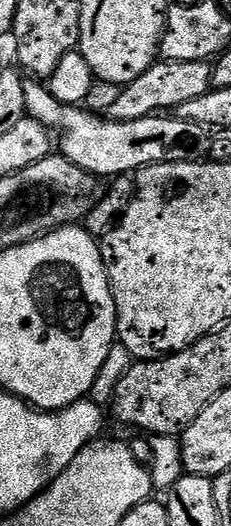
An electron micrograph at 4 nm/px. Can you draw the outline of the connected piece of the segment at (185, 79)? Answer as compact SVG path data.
M170 58L154 62L143 76L134 82L128 82L122 89L119 100L111 104L108 117L117 120L137 120L158 112L173 112L187 100L195 100L195 96L203 96L213 86L214 67L209 62L191 60L171 60Z

